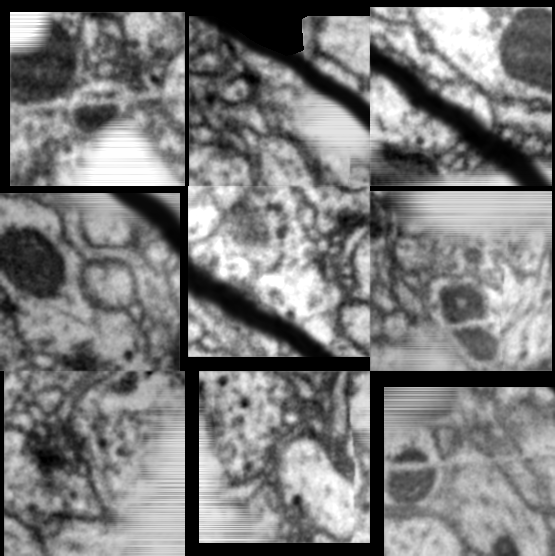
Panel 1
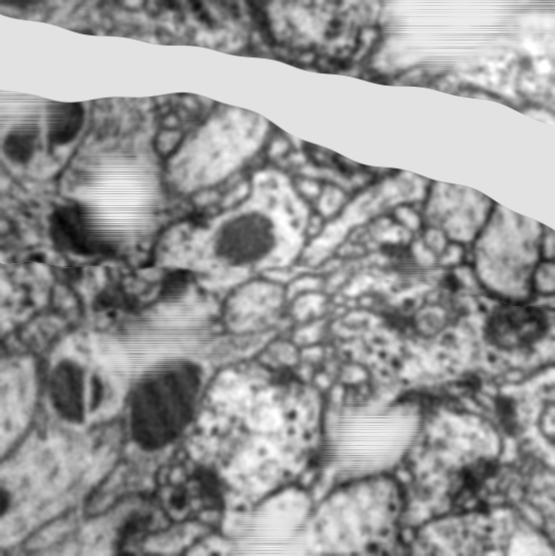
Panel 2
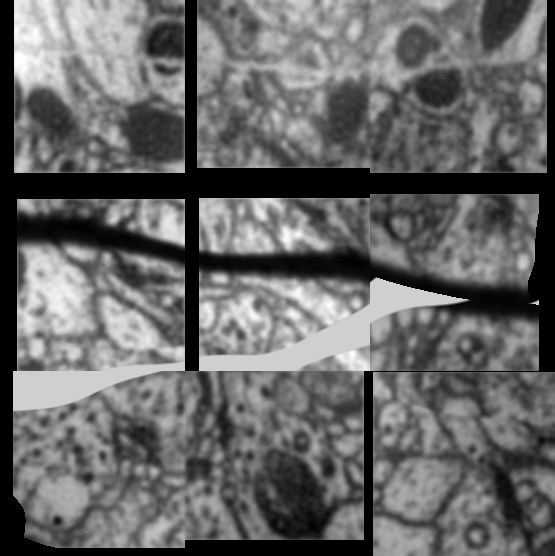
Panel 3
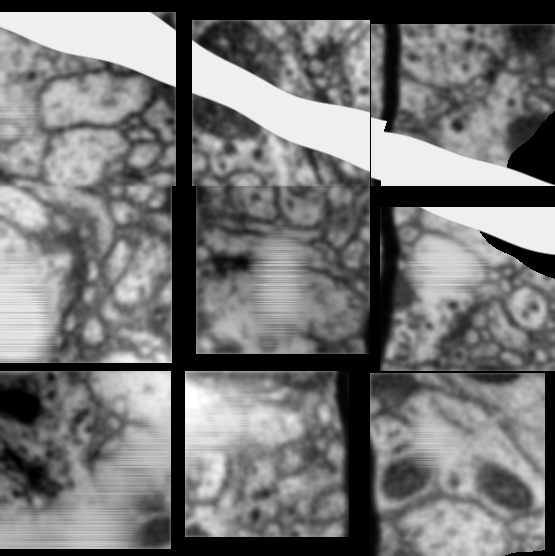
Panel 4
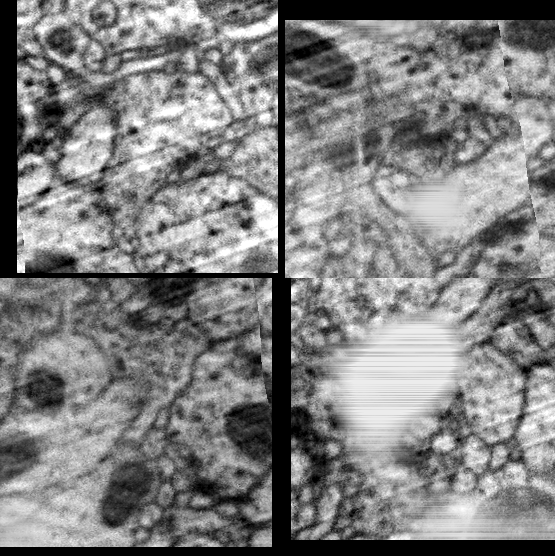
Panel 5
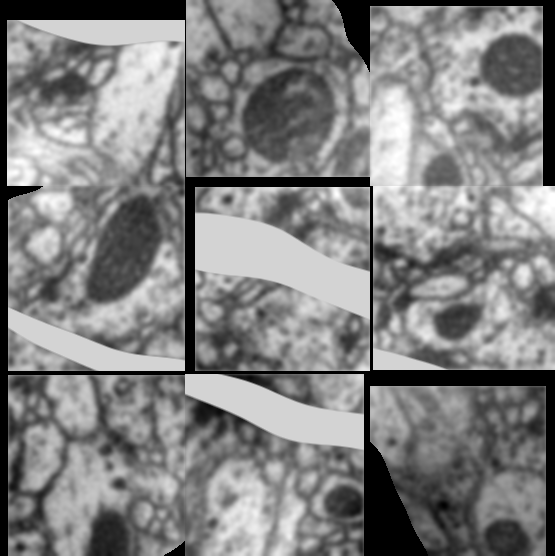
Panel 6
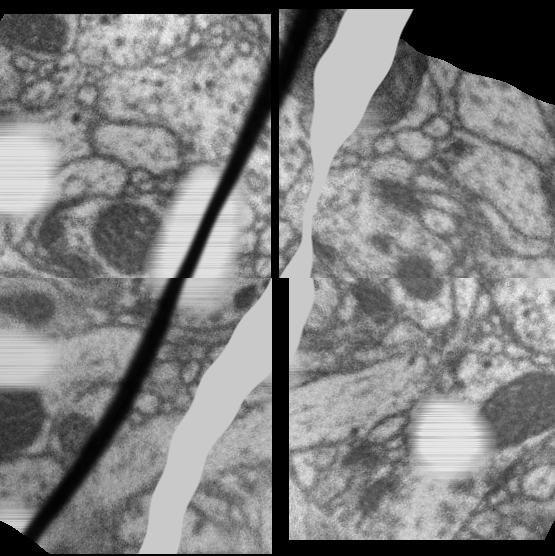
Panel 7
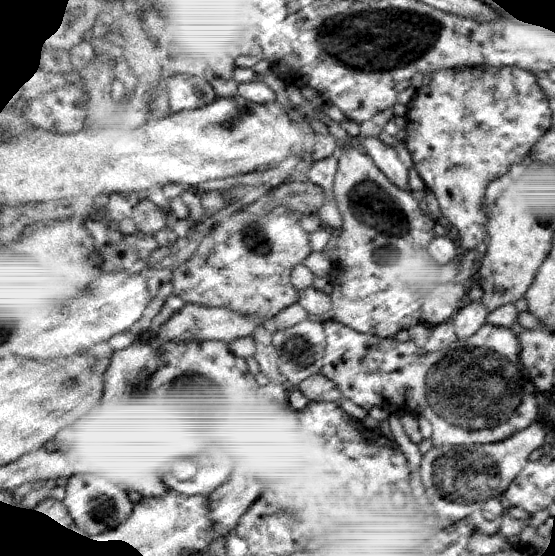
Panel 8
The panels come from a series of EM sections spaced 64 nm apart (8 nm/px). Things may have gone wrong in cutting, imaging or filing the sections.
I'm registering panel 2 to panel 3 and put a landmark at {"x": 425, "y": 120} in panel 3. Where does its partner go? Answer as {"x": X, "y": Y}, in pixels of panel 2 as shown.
{"x": 91, "y": 134}

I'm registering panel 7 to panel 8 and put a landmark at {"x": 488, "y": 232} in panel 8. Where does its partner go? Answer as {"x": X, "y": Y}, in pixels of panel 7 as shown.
{"x": 496, "y": 212}

